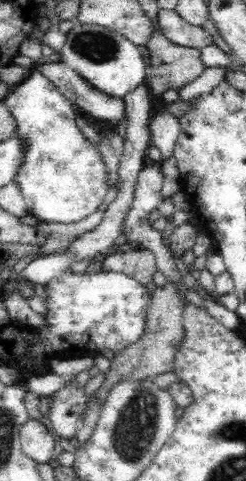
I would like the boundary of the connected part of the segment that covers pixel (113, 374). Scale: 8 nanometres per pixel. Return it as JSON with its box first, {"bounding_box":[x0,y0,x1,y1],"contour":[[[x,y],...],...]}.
{"bounding_box":[96,282,186,403],"contour":[[[167,282],[165,289],[158,289],[152,294],[147,314],[145,315],[144,332],[140,340],[135,341],[131,346],[122,352],[117,352],[111,360],[110,367],[105,376],[102,386],[96,391],[101,403],[109,395],[109,389],[119,383],[121,379],[145,379],[145,377],[157,377],[160,373],[172,371],[174,368],[174,354],[177,353],[179,343],[186,336],[185,322],[182,321],[185,313],[182,299],[176,293],[176,285]]]}

